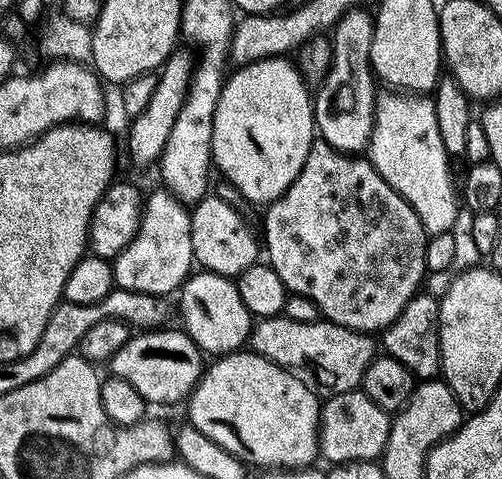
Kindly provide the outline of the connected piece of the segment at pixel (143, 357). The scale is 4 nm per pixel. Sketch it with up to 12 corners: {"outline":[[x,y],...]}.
{"outline":[[182,328],[136,332],[109,362],[152,406],[186,402],[205,368]]}

